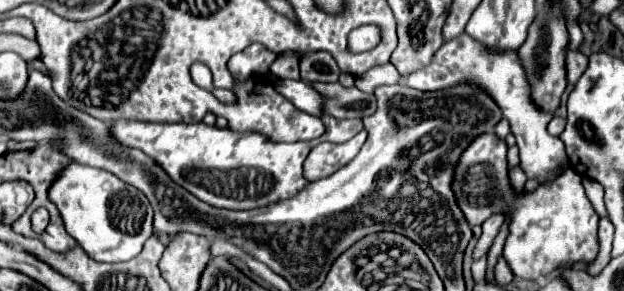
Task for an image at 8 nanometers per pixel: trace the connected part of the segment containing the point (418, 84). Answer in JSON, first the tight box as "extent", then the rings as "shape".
{"extent":[405,32,569,182],"shape":[[[463,32],[457,38],[445,42],[429,66],[407,76],[405,84],[411,88],[417,88],[417,90],[427,90],[427,92],[445,90],[445,88],[453,88],[459,84],[477,86],[495,100],[495,104],[503,112],[503,118],[509,120],[511,132],[517,138],[521,166],[529,178],[539,178],[541,182],[549,182],[557,176],[555,170],[569,166],[567,156],[565,156],[565,146],[561,144],[561,140],[557,136],[551,136],[547,132],[547,124],[553,116],[549,112],[537,108],[537,104],[531,98],[527,74],[525,74],[525,68],[521,66],[521,58],[519,58],[517,50],[487,48],[485,44],[477,42],[467,32]]]}

